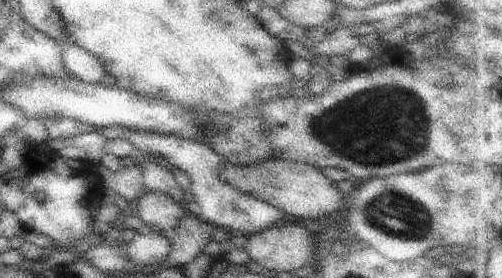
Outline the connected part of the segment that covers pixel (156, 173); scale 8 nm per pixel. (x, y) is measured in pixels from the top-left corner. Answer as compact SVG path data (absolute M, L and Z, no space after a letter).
M140 158L139 164L146 192L159 191L168 194L175 202L185 205L185 192L179 187L170 170L161 167L152 158Z

